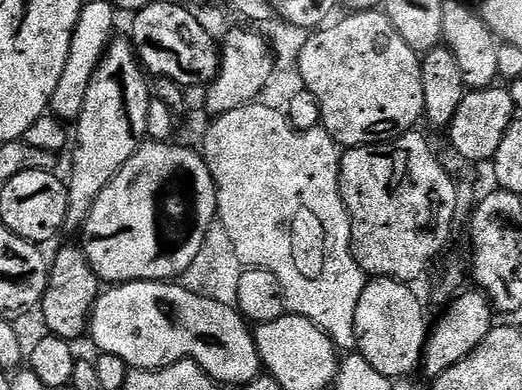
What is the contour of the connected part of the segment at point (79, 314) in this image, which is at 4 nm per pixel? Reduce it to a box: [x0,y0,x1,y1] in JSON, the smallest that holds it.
[39,246,99,341]

